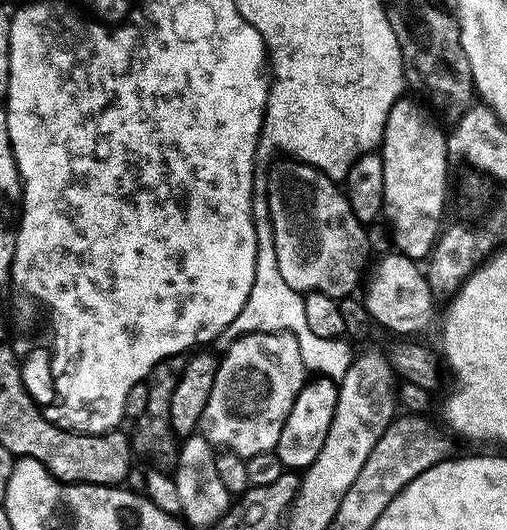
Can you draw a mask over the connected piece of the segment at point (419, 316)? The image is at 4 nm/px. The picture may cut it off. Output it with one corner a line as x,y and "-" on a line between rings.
400,253
392,254
383,256
377,268
375,263
368,272
369,288
363,294
363,302
378,328
386,327
397,337
413,337
409,335
423,330
432,321
435,294
426,276
421,271
417,272
418,264
414,260

